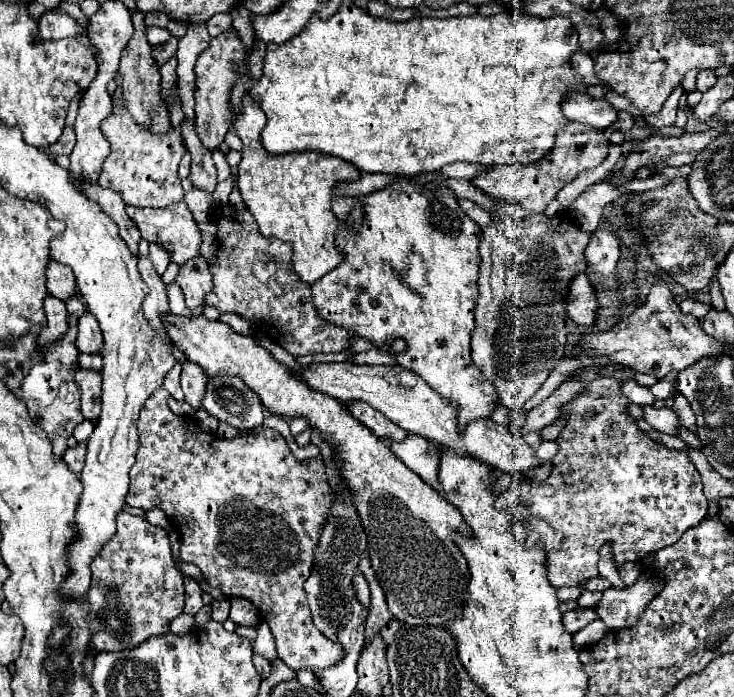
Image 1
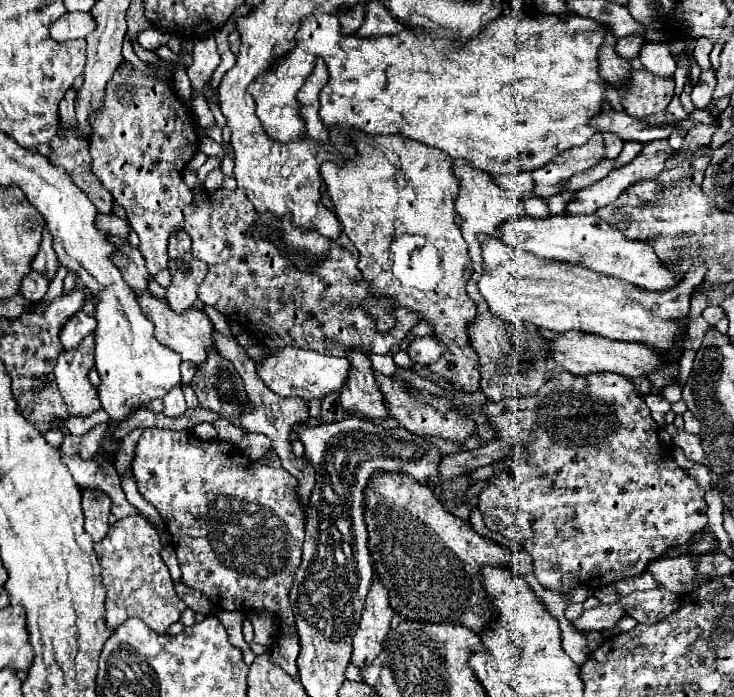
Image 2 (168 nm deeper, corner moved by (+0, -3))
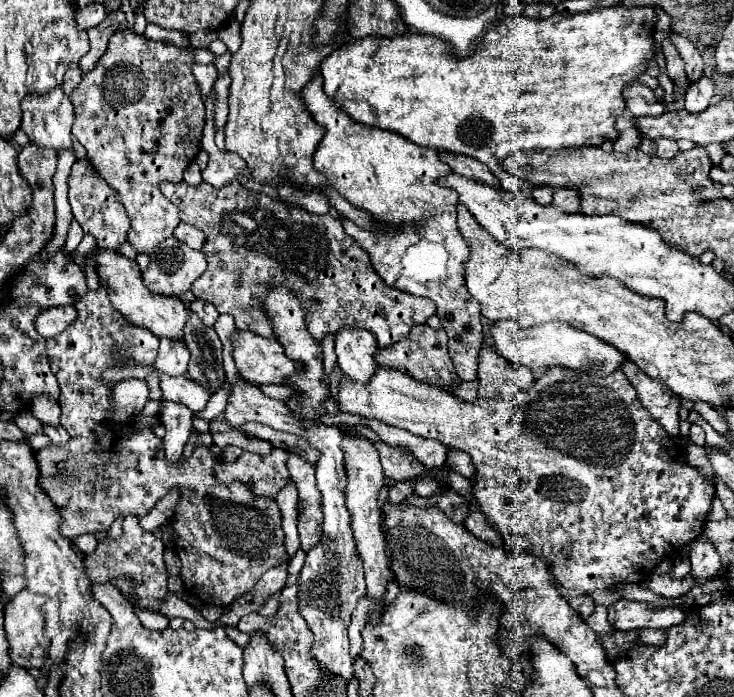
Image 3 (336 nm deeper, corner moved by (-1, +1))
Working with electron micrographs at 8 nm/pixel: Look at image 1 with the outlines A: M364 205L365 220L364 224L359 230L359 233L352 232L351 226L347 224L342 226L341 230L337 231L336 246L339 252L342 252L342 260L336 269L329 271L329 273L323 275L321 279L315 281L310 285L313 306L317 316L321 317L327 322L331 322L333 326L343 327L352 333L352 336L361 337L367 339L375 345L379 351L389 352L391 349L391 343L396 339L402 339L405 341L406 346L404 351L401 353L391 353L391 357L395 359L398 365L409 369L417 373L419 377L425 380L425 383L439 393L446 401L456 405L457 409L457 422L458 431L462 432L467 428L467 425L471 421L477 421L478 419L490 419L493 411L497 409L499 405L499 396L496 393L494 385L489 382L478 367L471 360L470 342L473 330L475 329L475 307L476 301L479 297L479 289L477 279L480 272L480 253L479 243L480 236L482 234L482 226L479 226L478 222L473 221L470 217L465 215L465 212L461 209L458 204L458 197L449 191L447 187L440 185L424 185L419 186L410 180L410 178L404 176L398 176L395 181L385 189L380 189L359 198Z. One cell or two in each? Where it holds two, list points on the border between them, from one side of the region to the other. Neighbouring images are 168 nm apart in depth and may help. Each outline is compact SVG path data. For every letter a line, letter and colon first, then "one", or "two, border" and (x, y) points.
A: one

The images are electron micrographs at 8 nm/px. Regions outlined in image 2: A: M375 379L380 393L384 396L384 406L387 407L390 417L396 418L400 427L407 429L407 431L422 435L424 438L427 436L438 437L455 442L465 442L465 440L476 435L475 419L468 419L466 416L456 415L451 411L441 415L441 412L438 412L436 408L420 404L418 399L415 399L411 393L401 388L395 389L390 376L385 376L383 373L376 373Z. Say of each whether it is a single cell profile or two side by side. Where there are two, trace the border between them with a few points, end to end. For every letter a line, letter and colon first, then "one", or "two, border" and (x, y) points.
A: one

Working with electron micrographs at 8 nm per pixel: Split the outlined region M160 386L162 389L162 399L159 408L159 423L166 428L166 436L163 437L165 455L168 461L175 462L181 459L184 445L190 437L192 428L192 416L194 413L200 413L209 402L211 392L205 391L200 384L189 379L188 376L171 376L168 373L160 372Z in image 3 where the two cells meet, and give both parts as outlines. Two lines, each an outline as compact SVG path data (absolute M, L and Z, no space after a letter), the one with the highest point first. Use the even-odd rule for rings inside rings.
M160 372L159 382L164 399L180 401L194 413L200 413L209 402L211 392L205 391L200 384L189 379L188 376L171 376L168 373Z
M162 399L159 408L159 423L166 428L163 437L165 455L168 461L181 459L184 445L190 437L194 412L180 401Z

